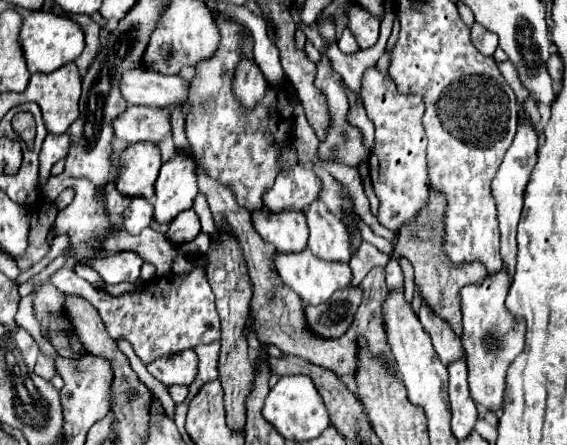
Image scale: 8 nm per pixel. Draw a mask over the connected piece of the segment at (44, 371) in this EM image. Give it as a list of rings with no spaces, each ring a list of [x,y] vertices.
[[[40,355],[38,357],[38,363],[36,363],[36,375],[40,375],[40,377],[44,377],[46,381],[50,381],[52,377],[54,377],[54,363],[48,359],[48,357],[44,357],[44,355]]]

